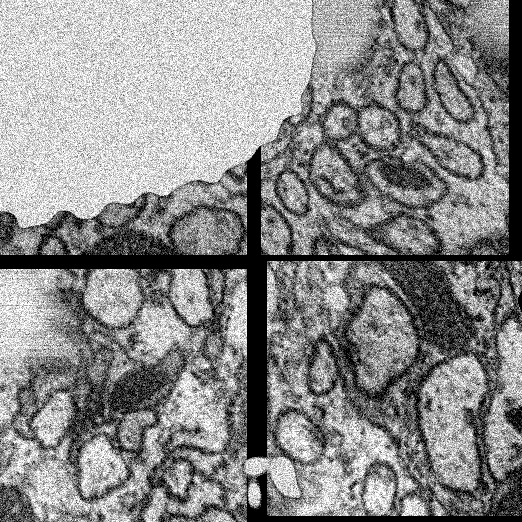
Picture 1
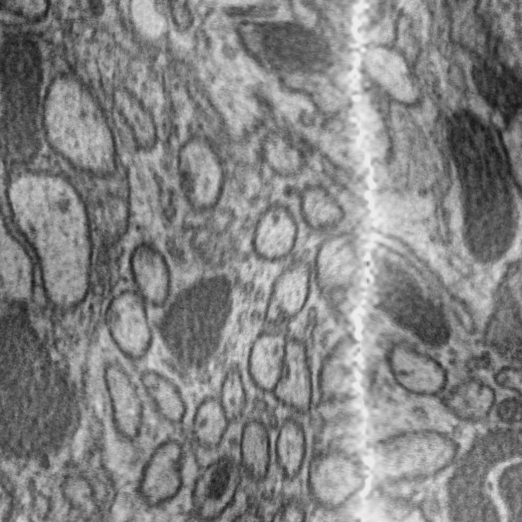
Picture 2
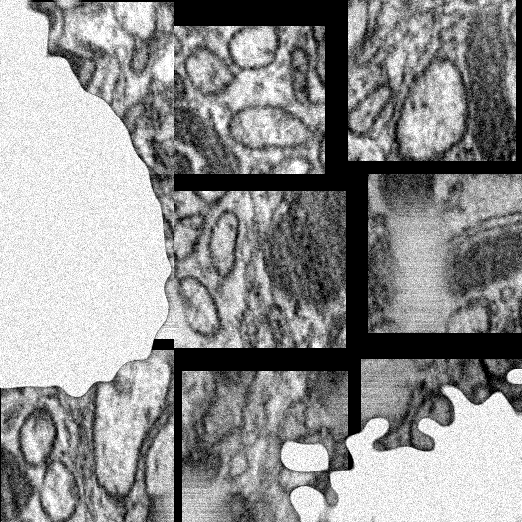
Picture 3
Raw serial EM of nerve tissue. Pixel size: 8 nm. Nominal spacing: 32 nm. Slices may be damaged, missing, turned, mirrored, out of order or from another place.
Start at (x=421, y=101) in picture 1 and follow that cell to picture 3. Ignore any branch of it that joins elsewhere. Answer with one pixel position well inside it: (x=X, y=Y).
(x=187, y=230)

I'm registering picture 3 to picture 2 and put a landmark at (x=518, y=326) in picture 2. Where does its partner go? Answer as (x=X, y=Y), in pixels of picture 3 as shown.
(x=372, y=273)

